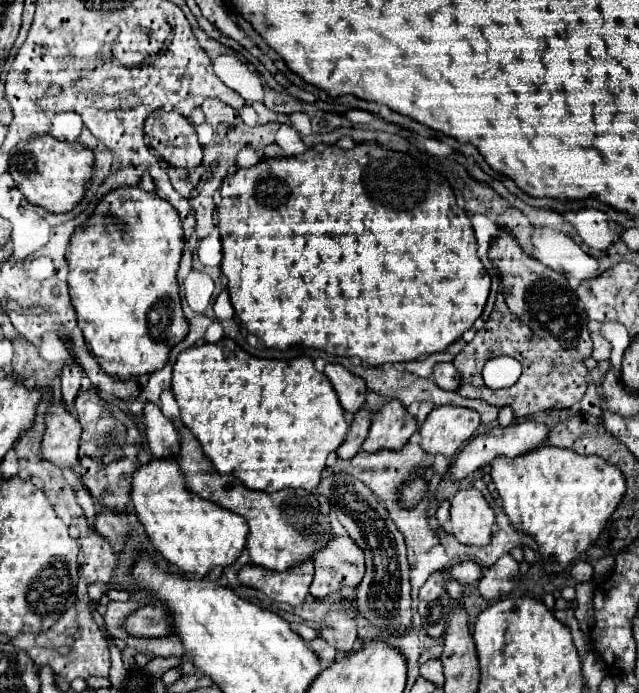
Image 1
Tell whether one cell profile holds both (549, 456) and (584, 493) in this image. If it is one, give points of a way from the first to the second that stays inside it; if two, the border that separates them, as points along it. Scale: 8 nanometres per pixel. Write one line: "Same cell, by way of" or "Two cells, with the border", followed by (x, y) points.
Same cell, by way of (569, 464), (584, 479)

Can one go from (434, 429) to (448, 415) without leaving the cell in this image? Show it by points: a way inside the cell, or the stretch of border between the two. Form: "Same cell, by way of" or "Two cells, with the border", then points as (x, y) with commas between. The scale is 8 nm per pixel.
Same cell, by way of (439, 422)

